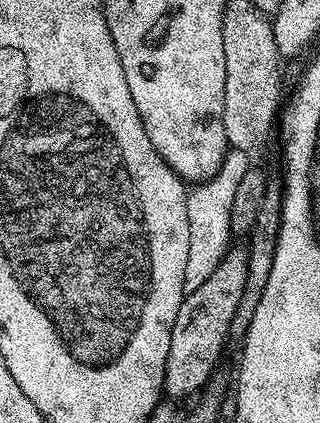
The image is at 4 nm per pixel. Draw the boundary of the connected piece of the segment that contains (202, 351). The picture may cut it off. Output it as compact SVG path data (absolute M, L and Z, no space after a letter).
M242 243L235 244L226 250L224 259L220 259L220 267L208 275L208 279L196 291L185 294L180 303L180 311L176 311L176 323L172 323L172 339L168 343L168 359L166 360L166 374L162 380L165 396L186 397L194 393L214 373L218 359L222 355L222 348L230 337L229 327L232 317L239 306L240 297L244 292L244 283L247 282L249 251Z

